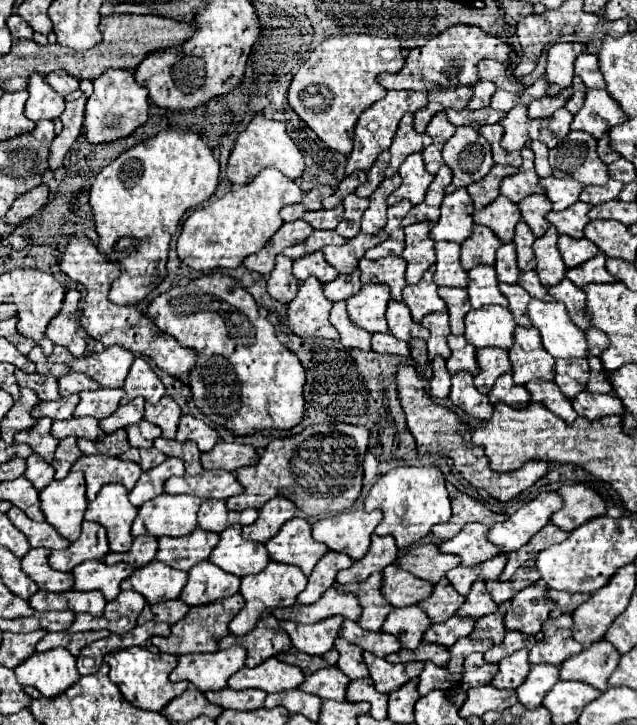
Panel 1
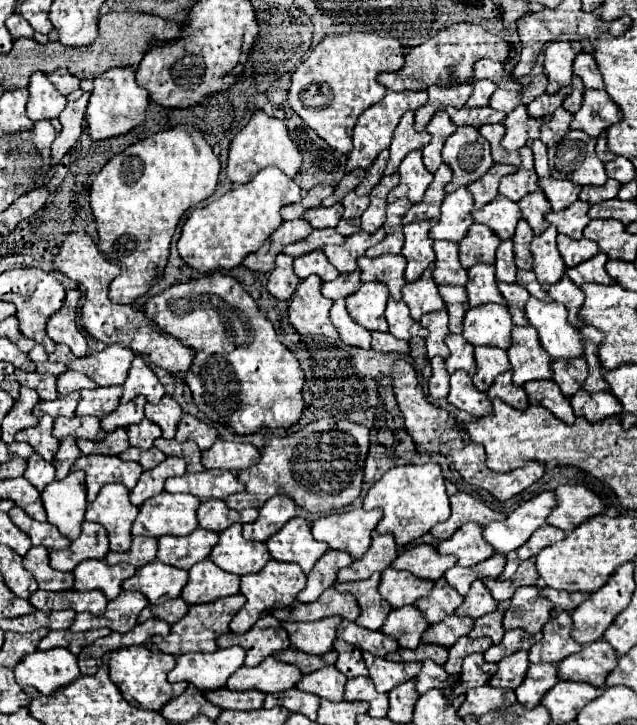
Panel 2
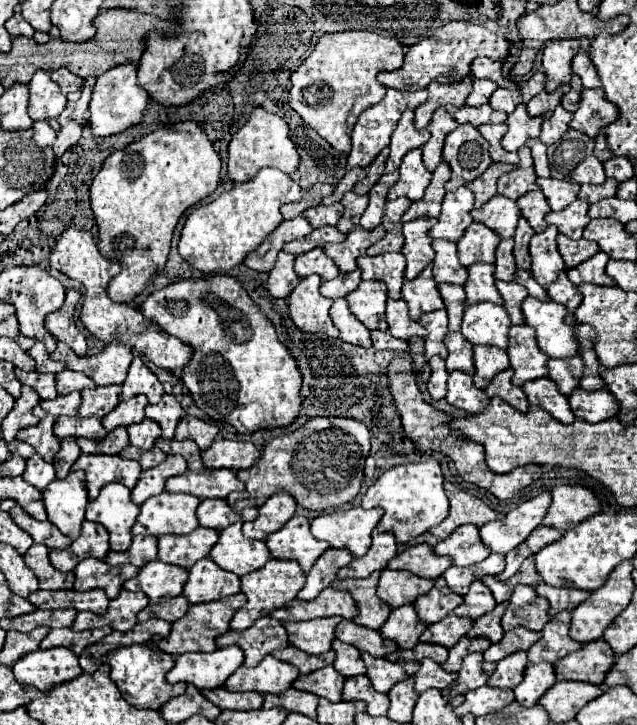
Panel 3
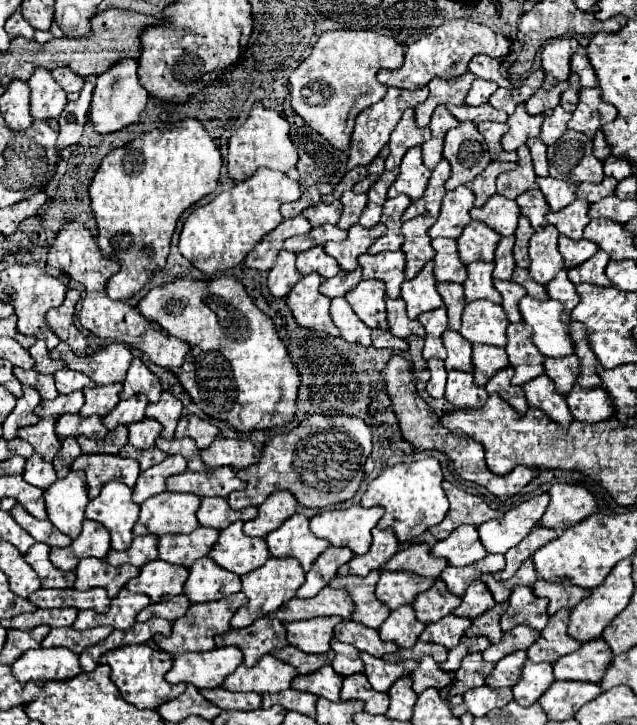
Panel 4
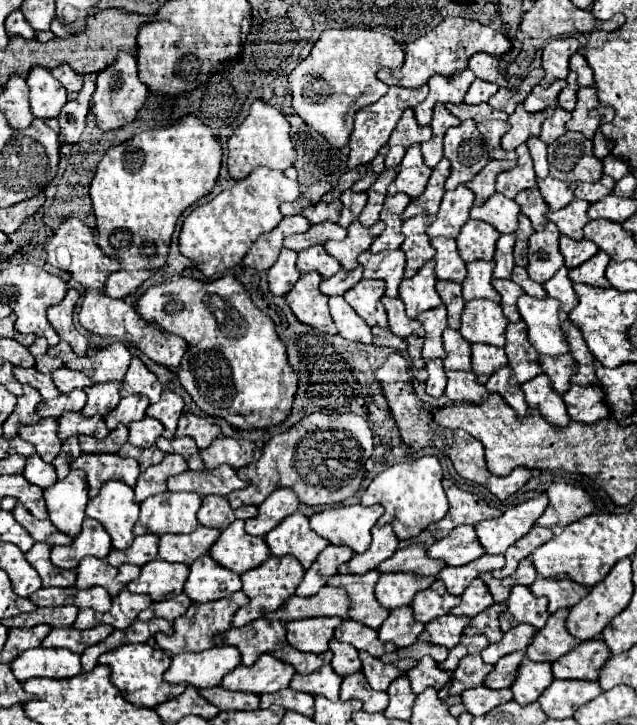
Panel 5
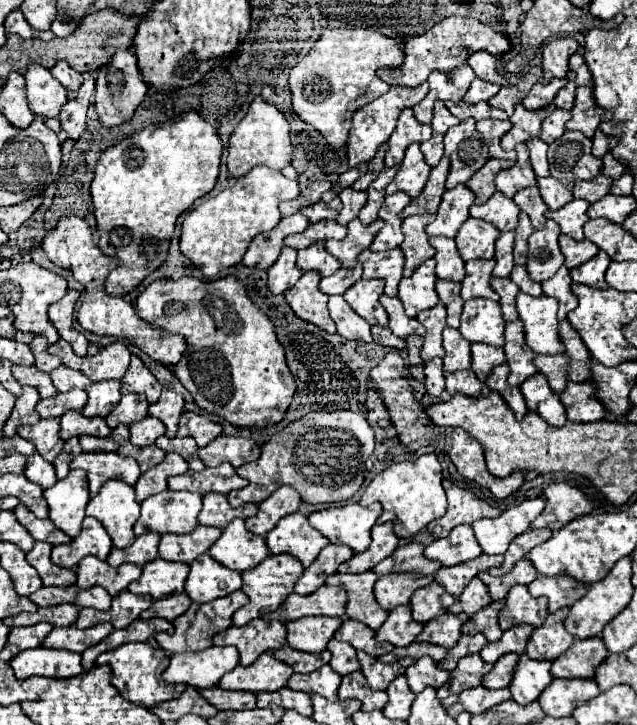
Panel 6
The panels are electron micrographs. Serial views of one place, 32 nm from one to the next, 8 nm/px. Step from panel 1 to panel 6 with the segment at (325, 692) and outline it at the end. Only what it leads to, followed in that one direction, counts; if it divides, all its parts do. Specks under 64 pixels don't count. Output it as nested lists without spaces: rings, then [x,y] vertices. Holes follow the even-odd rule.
[[[324,664],[320,670],[312,674],[294,674],[288,680],[288,688],[308,694],[322,694],[328,700],[338,700],[340,682],[342,678],[328,664]]]

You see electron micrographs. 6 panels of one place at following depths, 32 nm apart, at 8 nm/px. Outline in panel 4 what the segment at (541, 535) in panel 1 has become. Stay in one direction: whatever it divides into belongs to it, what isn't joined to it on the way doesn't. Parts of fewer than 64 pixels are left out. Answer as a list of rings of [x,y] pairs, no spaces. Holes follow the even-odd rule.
[[[536,526],[522,542],[520,542],[520,550],[528,550],[530,554],[534,554],[538,548],[542,548],[544,544],[548,544],[550,540],[556,538],[556,530],[544,528],[544,526]]]

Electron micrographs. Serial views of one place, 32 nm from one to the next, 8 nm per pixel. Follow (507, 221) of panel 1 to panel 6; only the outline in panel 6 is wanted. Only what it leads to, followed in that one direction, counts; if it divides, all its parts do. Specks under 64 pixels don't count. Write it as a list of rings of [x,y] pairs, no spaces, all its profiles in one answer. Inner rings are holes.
[[[500,192],[492,194],[486,204],[470,208],[470,216],[472,218],[486,220],[486,222],[494,224],[500,232],[514,230],[516,224],[518,224],[518,214],[520,214],[520,208],[516,206],[516,202],[506,198]]]

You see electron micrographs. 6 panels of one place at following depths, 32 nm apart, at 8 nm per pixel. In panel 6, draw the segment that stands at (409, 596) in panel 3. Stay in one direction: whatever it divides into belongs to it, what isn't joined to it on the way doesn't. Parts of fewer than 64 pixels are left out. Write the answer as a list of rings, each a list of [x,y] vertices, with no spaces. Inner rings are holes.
[[[386,574],[380,576],[374,594],[378,604],[384,610],[392,610],[402,604],[410,604],[412,594],[418,588],[424,588],[434,582],[434,576],[422,576],[422,574]]]

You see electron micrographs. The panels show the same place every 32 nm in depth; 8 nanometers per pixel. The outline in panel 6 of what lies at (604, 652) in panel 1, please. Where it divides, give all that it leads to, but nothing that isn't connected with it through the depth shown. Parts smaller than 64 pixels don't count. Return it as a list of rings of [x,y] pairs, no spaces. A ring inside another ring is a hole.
[[[600,638],[576,640],[568,652],[552,662],[554,678],[594,678],[596,668],[608,658]]]

